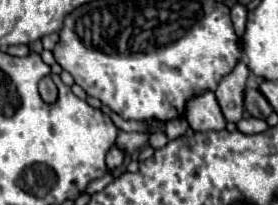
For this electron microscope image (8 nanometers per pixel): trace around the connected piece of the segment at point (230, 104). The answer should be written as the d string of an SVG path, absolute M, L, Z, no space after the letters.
M240 61L228 77L224 77L214 91L218 105L226 117L226 121L238 123L244 115L244 89L246 89L246 79L248 79L248 67Z

